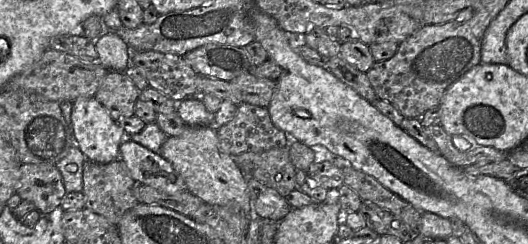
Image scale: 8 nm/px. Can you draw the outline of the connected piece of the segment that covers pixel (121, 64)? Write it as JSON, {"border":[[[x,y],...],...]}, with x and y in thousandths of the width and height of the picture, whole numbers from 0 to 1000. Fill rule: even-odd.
{"border":[[[205,123],[178,172],[186,258],[199,283],[235,295],[248,266],[248,201],[218,127]]]}

